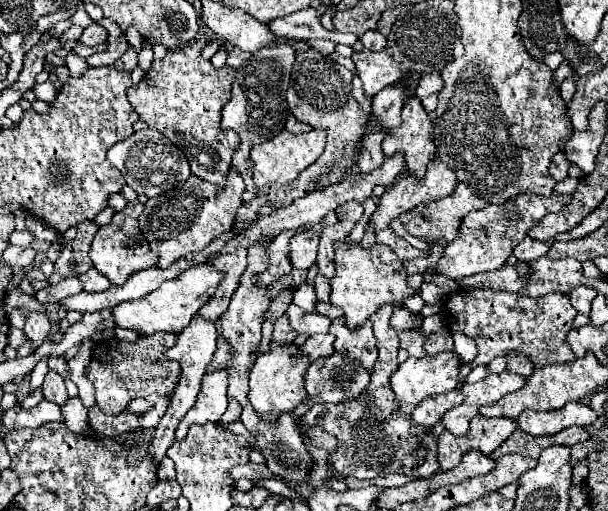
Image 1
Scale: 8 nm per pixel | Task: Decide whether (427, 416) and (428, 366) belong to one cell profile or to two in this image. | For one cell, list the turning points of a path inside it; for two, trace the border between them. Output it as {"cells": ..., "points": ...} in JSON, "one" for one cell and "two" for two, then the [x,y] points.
{"cells":"two","points":[[411,415],[414,408],[417,408],[418,404],[422,403],[422,400],[433,395],[451,392],[459,387]]}

